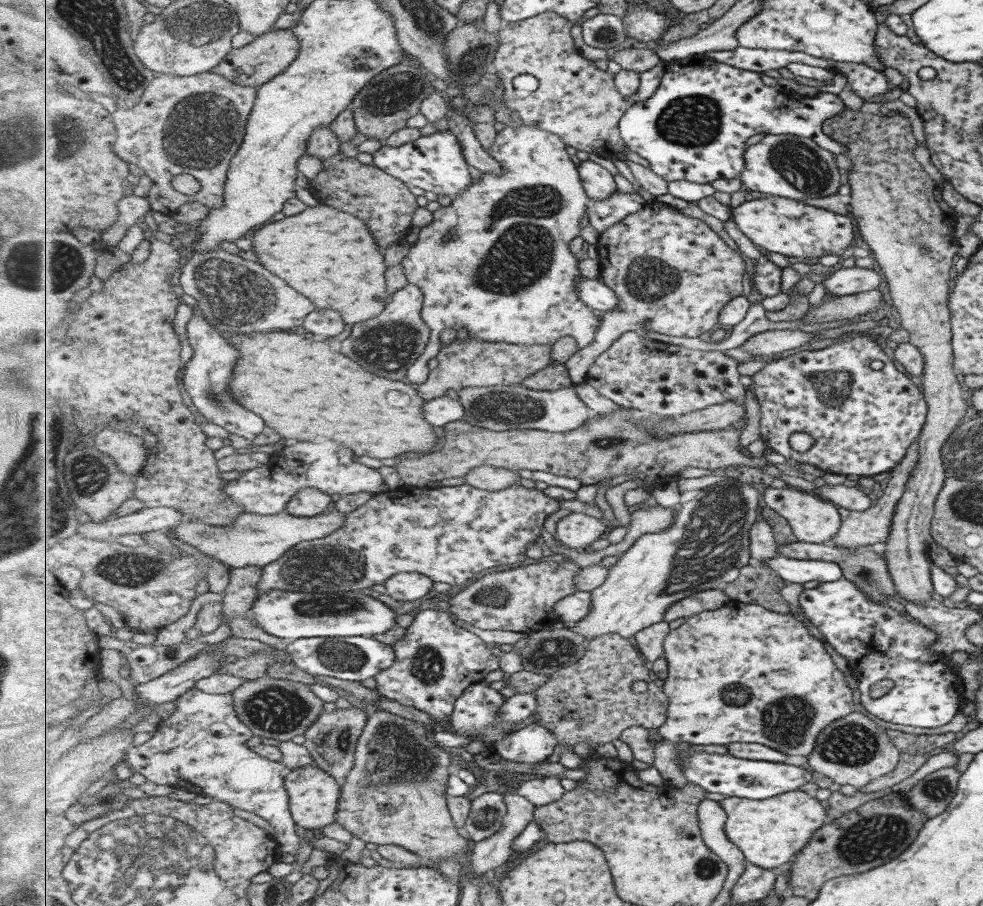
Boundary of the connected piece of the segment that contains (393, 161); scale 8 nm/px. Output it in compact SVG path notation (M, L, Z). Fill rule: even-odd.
M450 129L437 131L431 136L421 136L419 140L393 147L385 145L373 153L373 162L387 174L391 174L405 184L411 184L440 195L455 198L473 182L469 174L469 163L463 154L463 146L459 138Z

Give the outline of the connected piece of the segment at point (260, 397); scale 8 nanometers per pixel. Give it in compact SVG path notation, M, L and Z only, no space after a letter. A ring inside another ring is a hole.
M289 332L252 334L253 336L241 336L240 333L227 335L230 344L235 342L234 346L243 350L239 374L229 387L231 391L235 390L233 395L239 398L239 402L243 402L243 406L251 406L251 410L263 414L263 418L267 418L267 426L275 428L281 436L293 440L315 440L317 436L335 438L351 446L357 456L381 460L403 456L409 452L429 454L441 445L435 428L423 414L425 398L419 396L419 392L411 384L381 378L373 372L367 372L353 358L335 352L331 344L315 342L315 336L307 340L299 334Z

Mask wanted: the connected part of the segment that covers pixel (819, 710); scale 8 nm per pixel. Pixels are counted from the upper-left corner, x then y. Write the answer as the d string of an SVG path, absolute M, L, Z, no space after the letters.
M732 601L724 607L707 610L686 619L685 623L673 629L664 642L665 658L667 660L668 677L665 680L664 691L670 699L668 720L666 724L655 732L655 735L669 740L673 743L691 745L733 745L736 742L756 743L769 746L779 750L791 757L791 760L807 768L810 761L811 750L814 749L814 742L818 740L819 733L823 726L829 726L837 718L842 718L857 710L860 706L855 686L851 686L851 673L843 670L839 662L835 662L835 654L831 654L831 646L823 646L824 641L818 641L810 636L805 629L803 622L795 620L793 614L781 614L757 604L747 604L741 601Z

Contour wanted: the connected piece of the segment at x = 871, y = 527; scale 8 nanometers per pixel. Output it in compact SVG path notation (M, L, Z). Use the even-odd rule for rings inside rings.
M917 438L905 451L903 457L898 464L890 468L888 472L889 481L882 495L877 499L874 506L870 506L867 510L853 511L836 505L839 517L841 517L841 526L837 530L837 534L829 540L830 546L843 547L848 549L866 549L870 545L883 544L887 534L889 534L889 526L891 526L891 516L893 516L893 508L897 504L898 498L903 494L909 473L913 470L917 462Z

